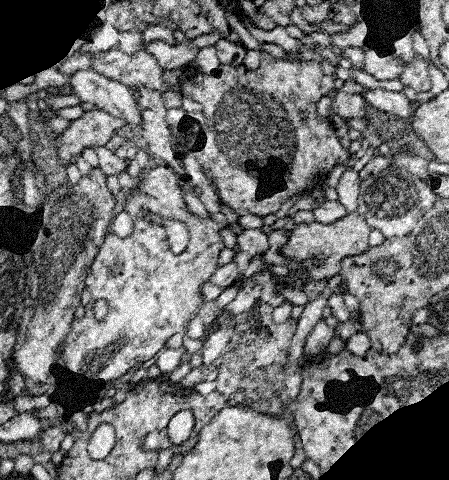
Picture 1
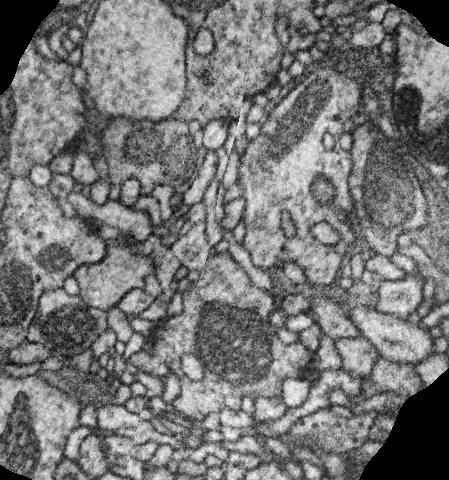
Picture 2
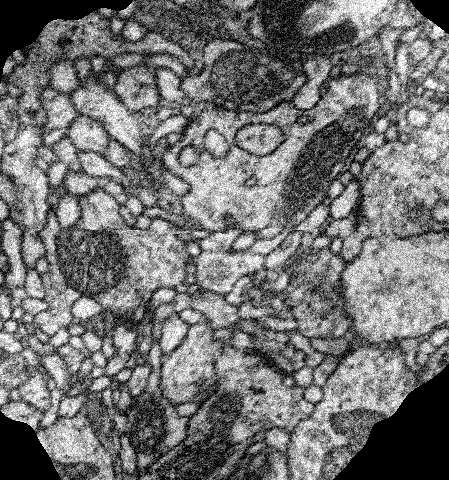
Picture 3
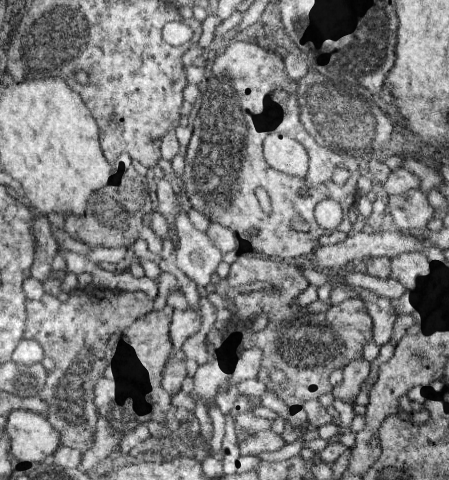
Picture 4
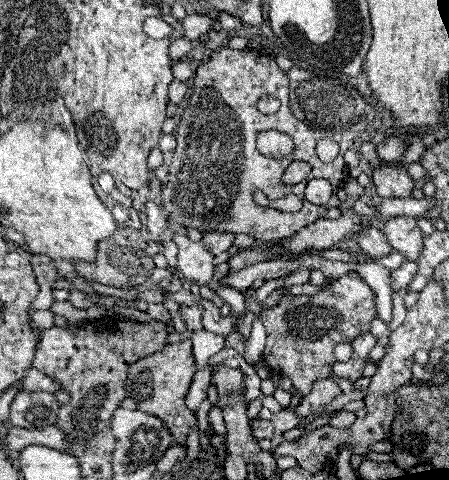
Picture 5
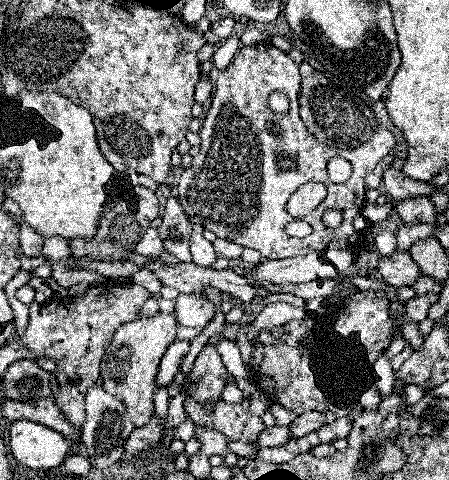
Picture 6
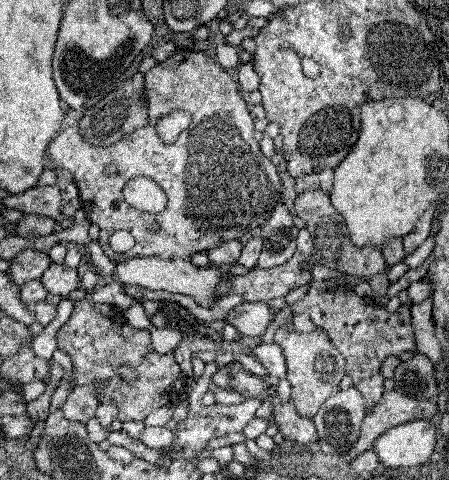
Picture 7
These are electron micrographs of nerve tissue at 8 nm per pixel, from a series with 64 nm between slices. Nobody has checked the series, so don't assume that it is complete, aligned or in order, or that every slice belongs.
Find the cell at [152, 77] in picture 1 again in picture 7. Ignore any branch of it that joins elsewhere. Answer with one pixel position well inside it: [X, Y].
[29, 265]

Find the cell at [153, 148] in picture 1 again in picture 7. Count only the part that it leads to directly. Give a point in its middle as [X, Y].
[60, 280]

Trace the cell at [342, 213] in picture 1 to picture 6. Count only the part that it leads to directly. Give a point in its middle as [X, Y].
[194, 312]

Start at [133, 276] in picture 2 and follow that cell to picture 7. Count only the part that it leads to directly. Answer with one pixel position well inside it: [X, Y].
[313, 367]

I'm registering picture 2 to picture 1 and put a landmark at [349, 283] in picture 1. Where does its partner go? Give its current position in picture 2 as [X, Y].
[81, 232]

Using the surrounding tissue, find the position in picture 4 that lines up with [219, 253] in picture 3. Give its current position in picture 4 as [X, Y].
[209, 239]

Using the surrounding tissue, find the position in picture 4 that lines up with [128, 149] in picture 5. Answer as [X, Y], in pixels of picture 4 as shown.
[147, 136]

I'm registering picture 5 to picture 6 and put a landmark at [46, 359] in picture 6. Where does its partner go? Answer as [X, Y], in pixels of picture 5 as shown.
[61, 385]

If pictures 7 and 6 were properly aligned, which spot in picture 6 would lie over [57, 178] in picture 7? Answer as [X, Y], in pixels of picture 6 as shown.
[389, 169]

